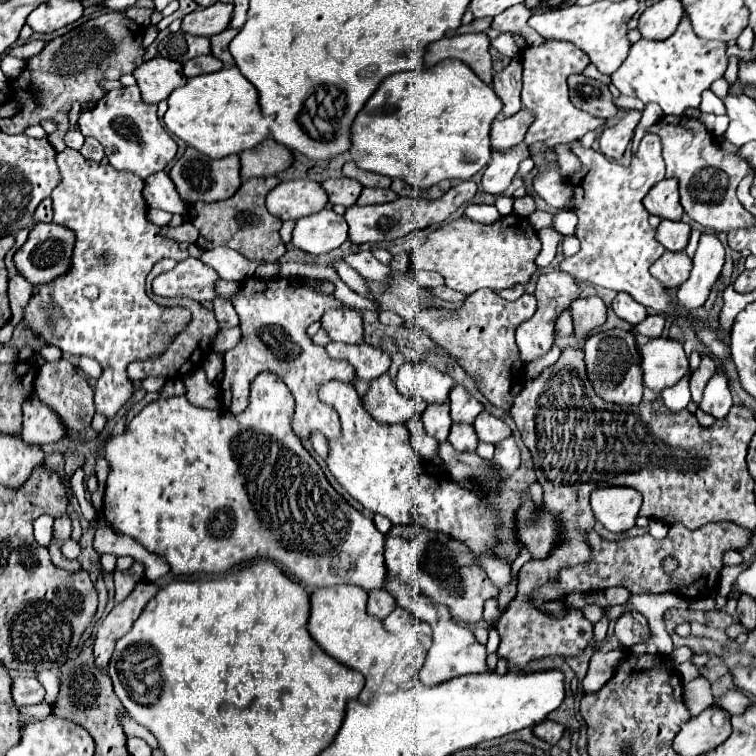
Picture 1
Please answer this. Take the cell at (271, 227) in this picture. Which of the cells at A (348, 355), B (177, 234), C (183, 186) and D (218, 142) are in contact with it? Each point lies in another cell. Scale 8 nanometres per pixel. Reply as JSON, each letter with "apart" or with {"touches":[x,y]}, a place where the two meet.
{"A":"apart","B":{"touches":[195,228]},"C":{"touches":[217,200]},"D":"apart"}

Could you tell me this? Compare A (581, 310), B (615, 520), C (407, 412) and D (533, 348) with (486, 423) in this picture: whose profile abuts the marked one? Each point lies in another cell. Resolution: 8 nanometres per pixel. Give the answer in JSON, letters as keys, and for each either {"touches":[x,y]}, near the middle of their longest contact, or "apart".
{"A":"apart","B":"apart","C":"apart","D":"apart"}

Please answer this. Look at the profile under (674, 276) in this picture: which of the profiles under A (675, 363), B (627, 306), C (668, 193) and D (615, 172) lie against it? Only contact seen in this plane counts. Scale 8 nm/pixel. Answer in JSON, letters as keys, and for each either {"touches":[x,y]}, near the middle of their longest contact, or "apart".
{"A":"apart","B":"apart","C":"apart","D":{"touches":[654,276]}}

